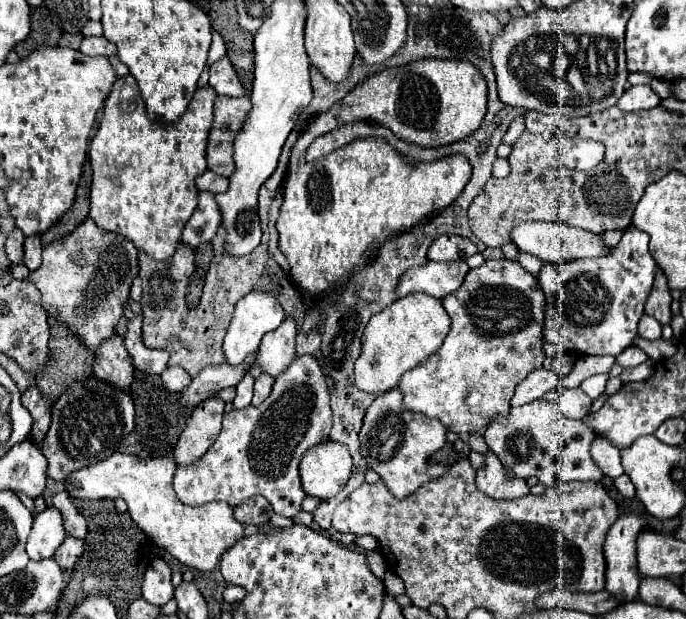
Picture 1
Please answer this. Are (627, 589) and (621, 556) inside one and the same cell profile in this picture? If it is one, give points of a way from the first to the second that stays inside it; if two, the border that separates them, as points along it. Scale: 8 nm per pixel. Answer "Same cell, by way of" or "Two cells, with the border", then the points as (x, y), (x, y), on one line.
Same cell, by way of (622, 573)

